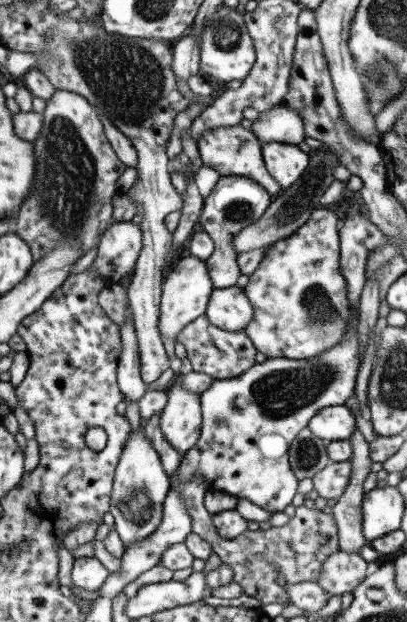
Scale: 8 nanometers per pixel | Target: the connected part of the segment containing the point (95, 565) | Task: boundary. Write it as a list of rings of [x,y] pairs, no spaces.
[[[94,557],[74,558],[70,570],[71,584],[80,590],[97,593],[108,574],[103,564]]]

